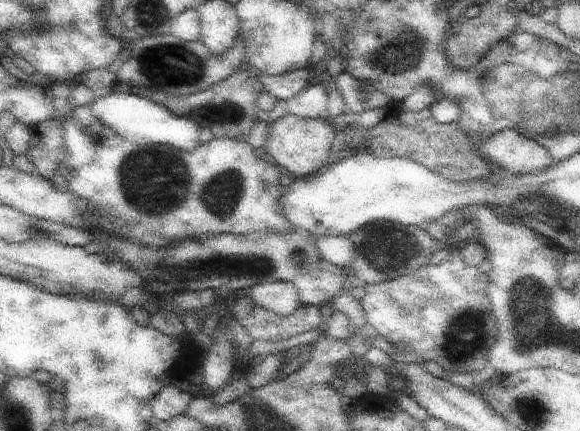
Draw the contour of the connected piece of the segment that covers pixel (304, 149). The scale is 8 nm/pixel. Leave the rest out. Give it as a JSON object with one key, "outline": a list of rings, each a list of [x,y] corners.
{"outline":[[[288,113],[269,125],[264,148],[276,160],[276,164],[286,168],[289,174],[310,177],[328,166],[332,144],[337,137],[338,132],[330,123],[329,118],[302,118]]]}

